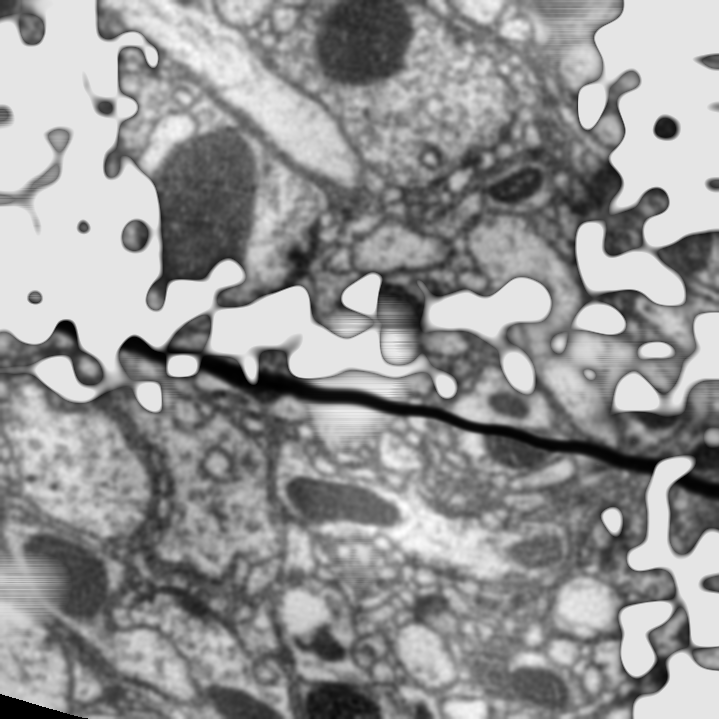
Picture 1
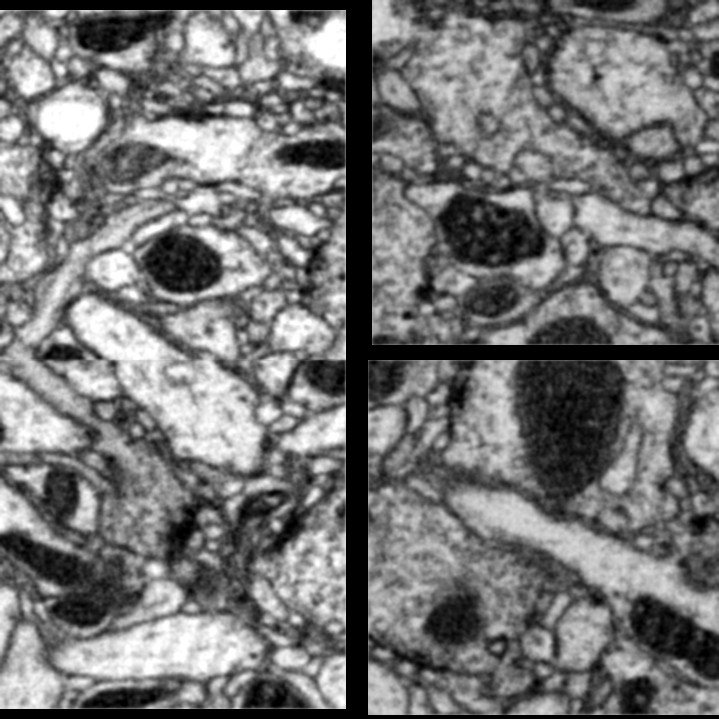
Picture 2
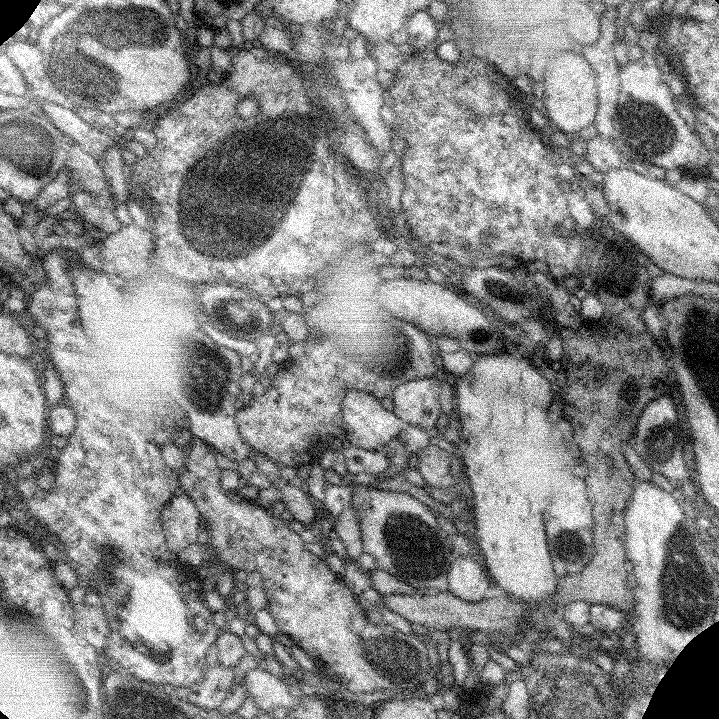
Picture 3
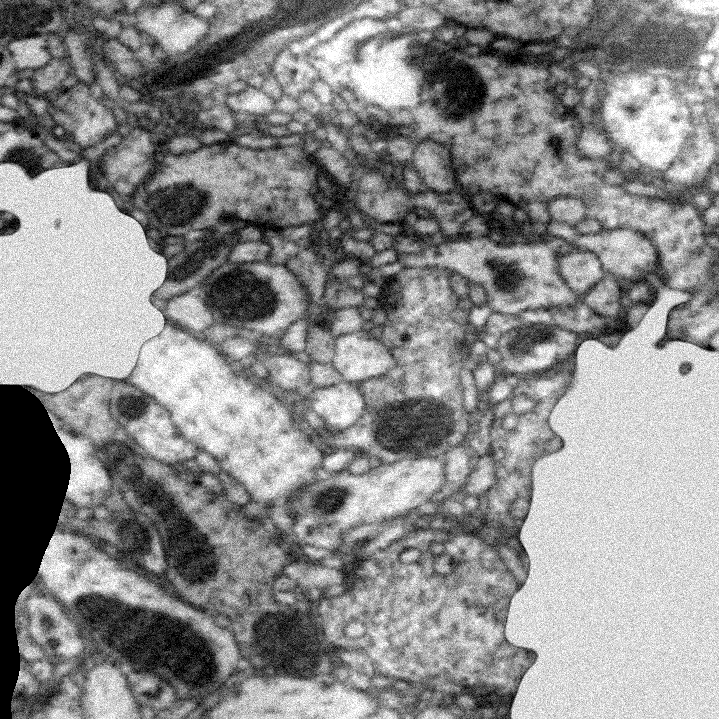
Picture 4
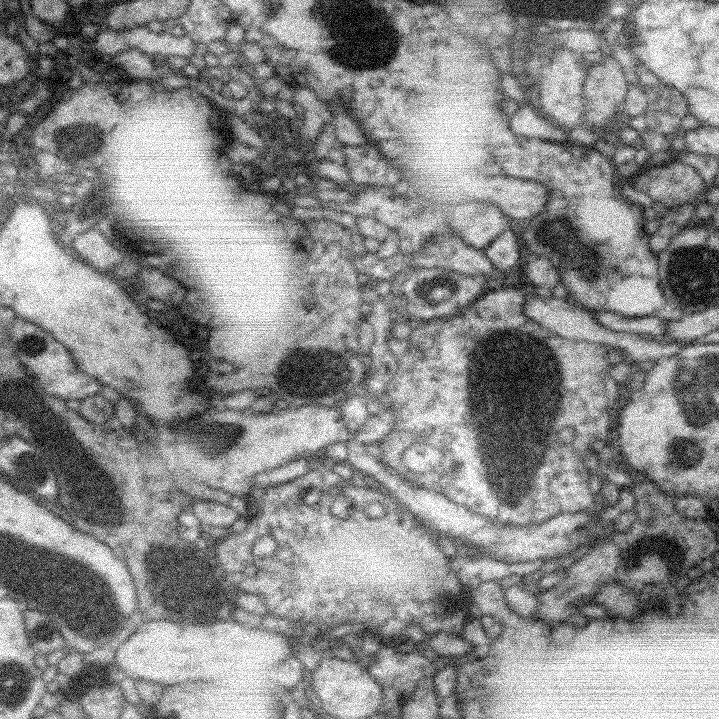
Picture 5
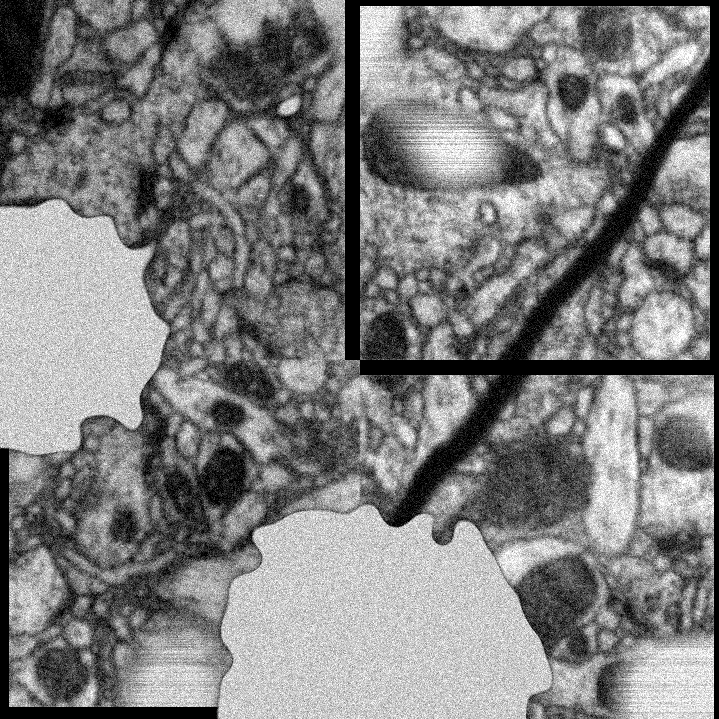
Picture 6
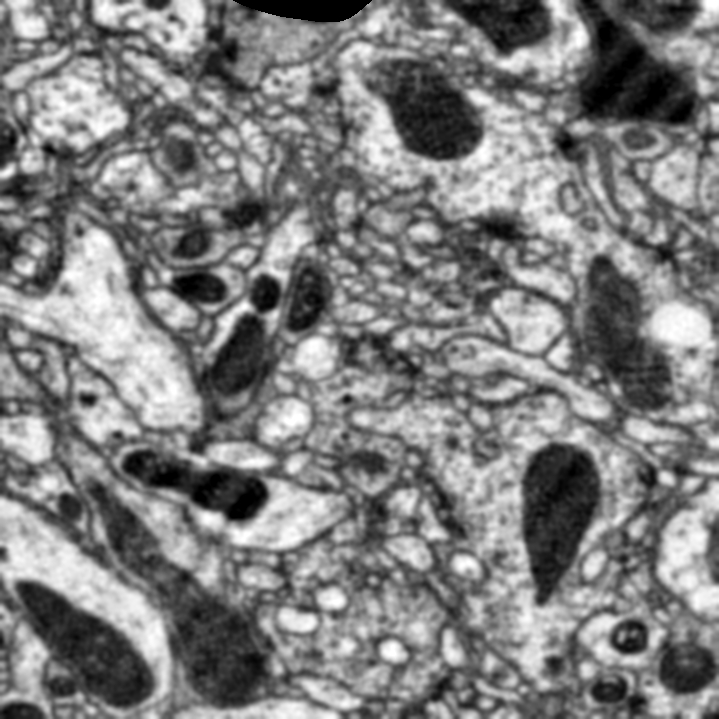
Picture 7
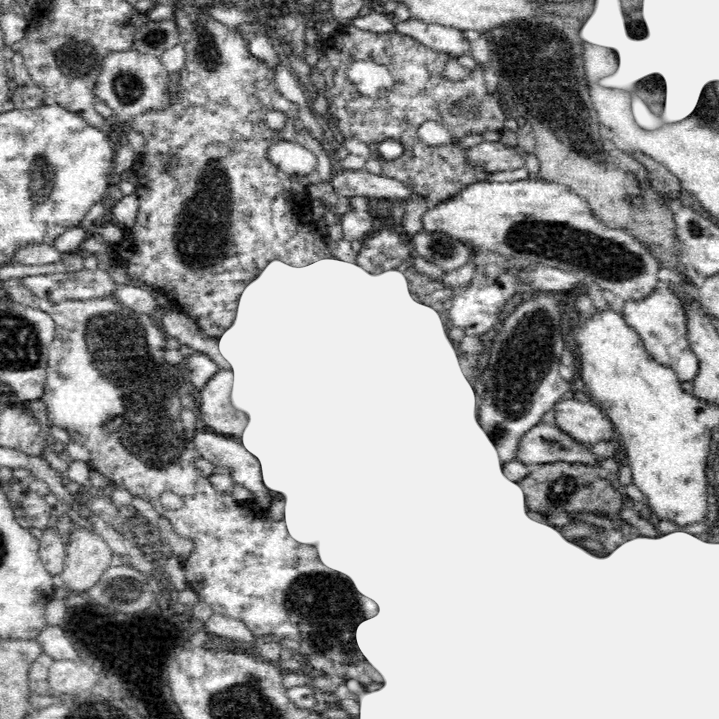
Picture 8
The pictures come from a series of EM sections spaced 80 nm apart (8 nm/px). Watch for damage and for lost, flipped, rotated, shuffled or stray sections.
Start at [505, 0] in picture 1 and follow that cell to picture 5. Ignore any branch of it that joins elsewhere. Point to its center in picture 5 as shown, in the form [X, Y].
[344, 689]

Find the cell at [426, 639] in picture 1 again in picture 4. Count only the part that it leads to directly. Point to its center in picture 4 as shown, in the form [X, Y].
[253, 102]

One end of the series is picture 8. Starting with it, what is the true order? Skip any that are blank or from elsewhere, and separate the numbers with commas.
8, 7, 6, 5, 4, 3, 2, 1

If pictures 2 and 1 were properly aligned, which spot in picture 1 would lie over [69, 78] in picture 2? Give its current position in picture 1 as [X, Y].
[574, 648]

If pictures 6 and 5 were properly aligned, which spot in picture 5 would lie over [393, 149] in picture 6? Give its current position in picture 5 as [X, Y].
[507, 369]

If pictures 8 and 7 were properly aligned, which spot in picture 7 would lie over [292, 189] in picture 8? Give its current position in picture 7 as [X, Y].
[471, 539]

